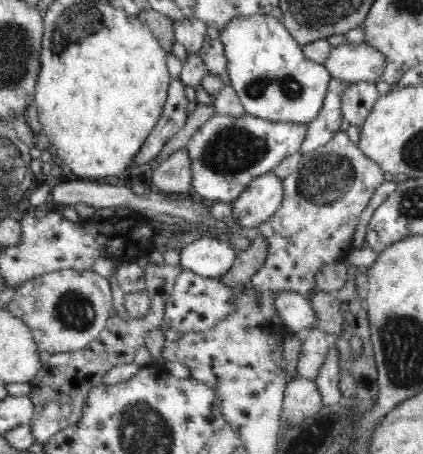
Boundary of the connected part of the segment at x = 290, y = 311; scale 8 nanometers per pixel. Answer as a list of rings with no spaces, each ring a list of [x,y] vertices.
[[[280,290],[275,292],[273,304],[285,329],[292,334],[301,335],[312,330],[315,313],[310,302],[295,291]]]

